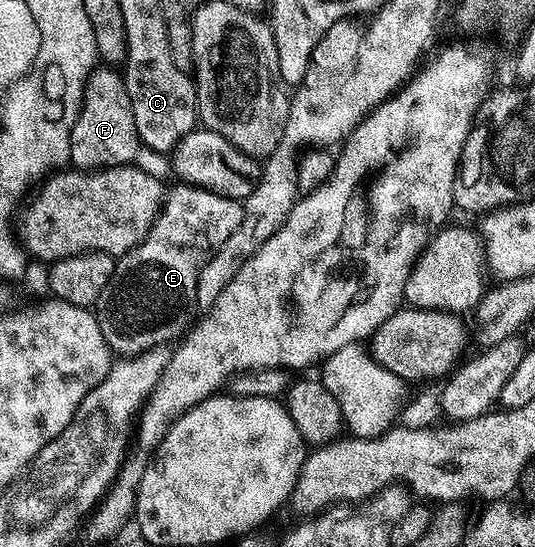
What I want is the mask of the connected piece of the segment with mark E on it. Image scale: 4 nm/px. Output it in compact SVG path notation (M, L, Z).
M178 183L175 184L175 186L175 189L171 188L169 192L167 192L162 211L158 214L158 218L155 219L149 235L146 236L135 249L130 249L124 256L117 258L112 279L108 279L108 287L104 287L104 291L100 291L98 302L92 307L96 323L100 323L100 331L104 334L104 343L110 348L111 354L121 355L126 359L135 357L138 353L146 353L149 349L169 346L169 341L171 341L171 343L177 342L179 338L190 329L196 317L194 309L197 310L199 308L198 280L200 279L202 268L206 266L214 252L226 242L228 235L232 235L232 231L236 231L236 227L240 227L240 219L242 218L241 201L233 201L227 197L221 197L207 189L198 189L195 185Z

